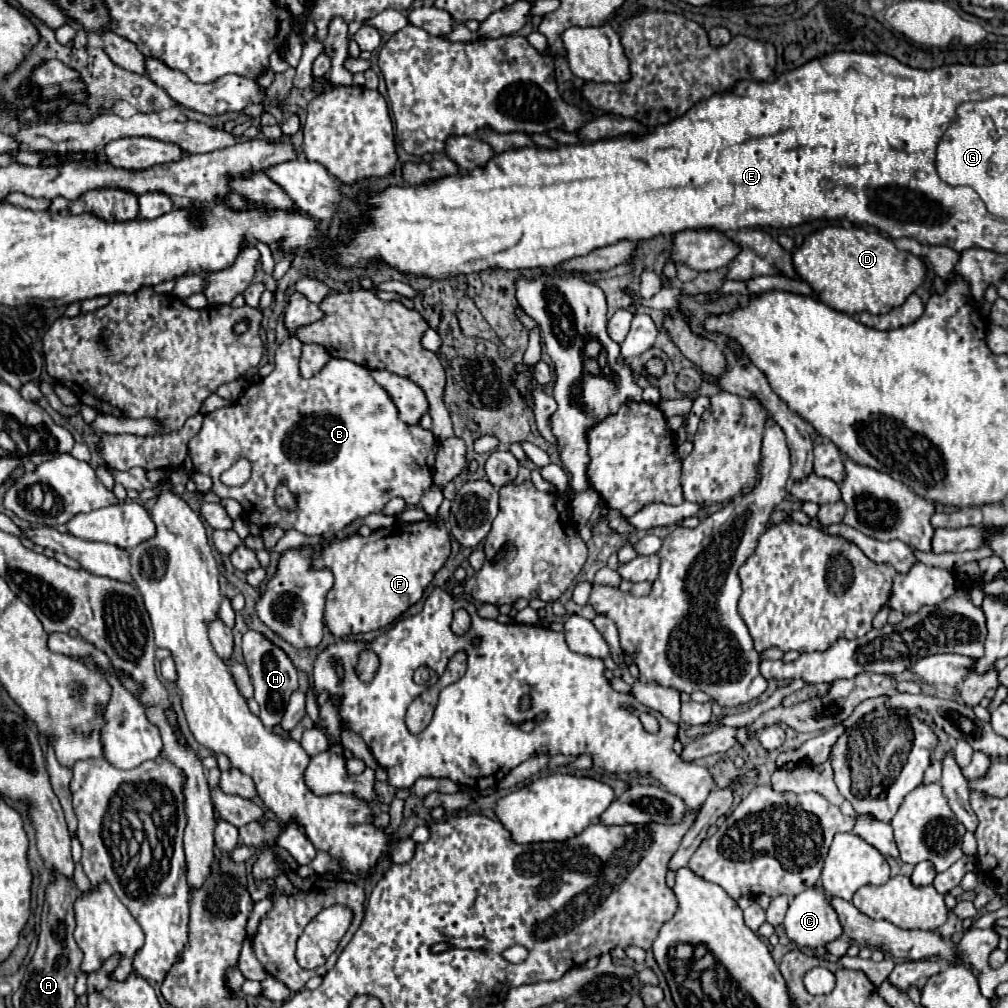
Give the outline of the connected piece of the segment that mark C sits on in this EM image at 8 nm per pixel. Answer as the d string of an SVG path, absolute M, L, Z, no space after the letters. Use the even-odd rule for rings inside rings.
M818 887L806 889L790 901L782 925L790 941L810 949L824 947L842 935L836 911L828 905L828 895Z

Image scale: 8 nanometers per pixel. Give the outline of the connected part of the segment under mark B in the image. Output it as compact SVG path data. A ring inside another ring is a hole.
M288 337L276 349L274 359L274 371L258 383L252 383L246 393L232 403L232 407L220 407L212 413L206 413L202 429L188 443L188 453L194 469L198 473L210 475L214 481L210 491L222 499L236 499L242 505L246 519L260 527L278 525L284 531L296 529L304 535L336 533L360 517L380 513L392 497L404 497L408 505L418 505L422 493L432 485L434 451L430 447L430 463L426 467L426 443L422 439L414 439L416 431L426 433L426 429L420 425L408 425L398 419L394 407L390 409L390 405L386 405L386 391L372 381L370 371L346 359L330 359L320 373L316 373L312 379L304 379L298 367L300 341L296 337ZM284 443L298 447L296 451L286 451ZM238 459L248 459L252 463L252 475L248 483L242 487L222 485L220 473L230 469ZM282 481L292 493L298 495L296 511L284 511L274 503L274 491Z

